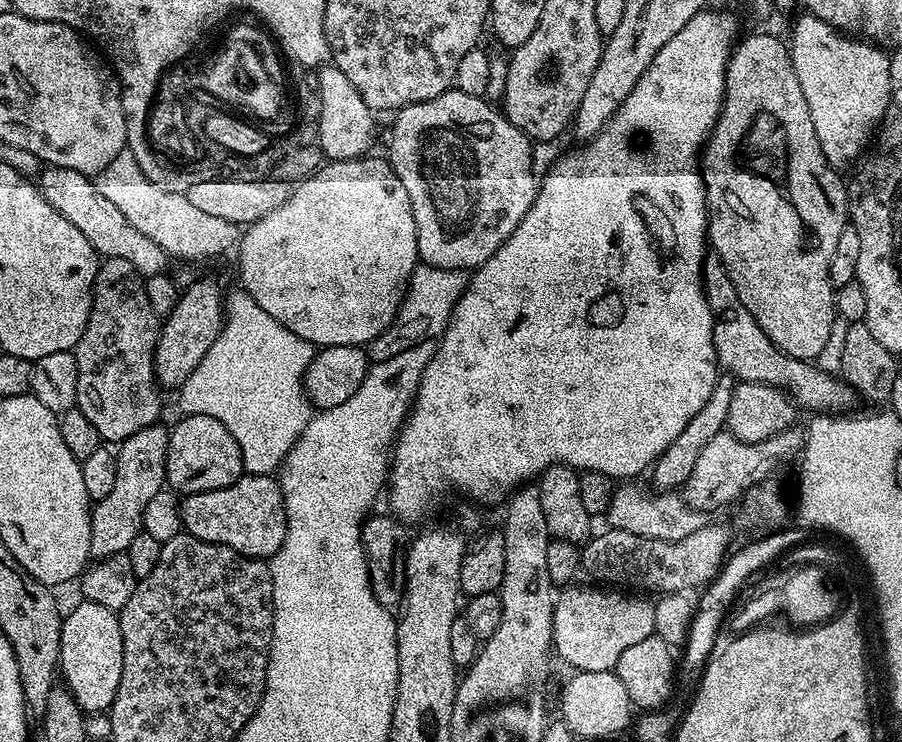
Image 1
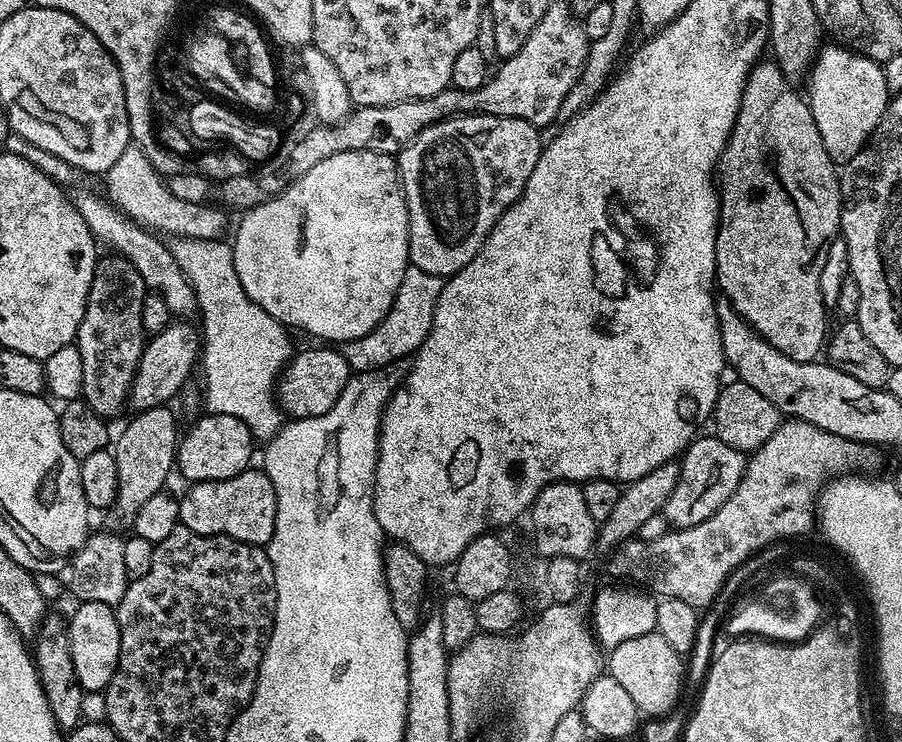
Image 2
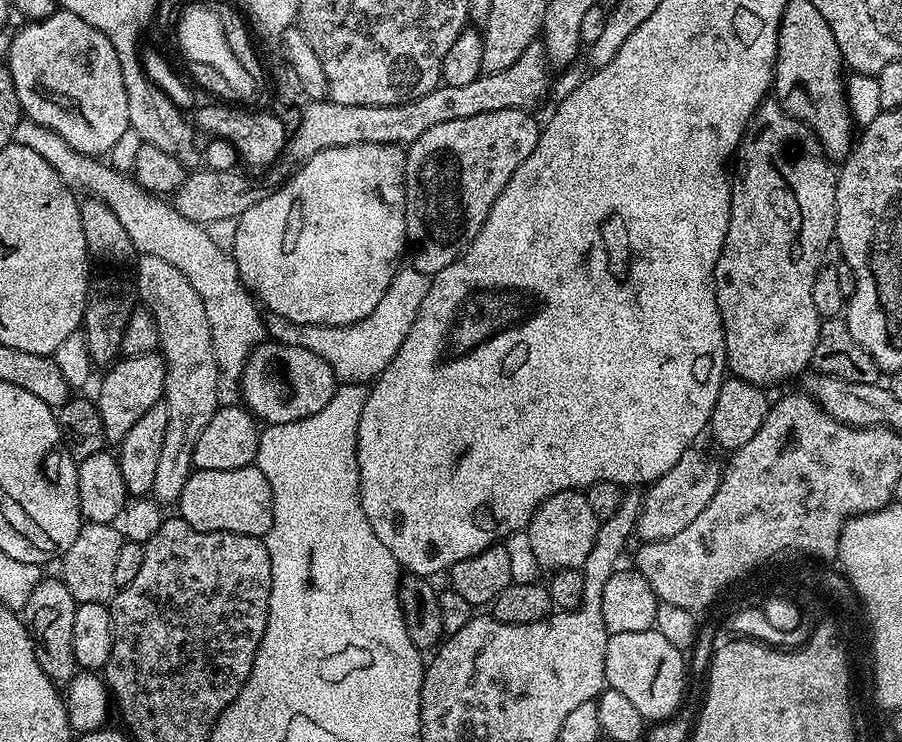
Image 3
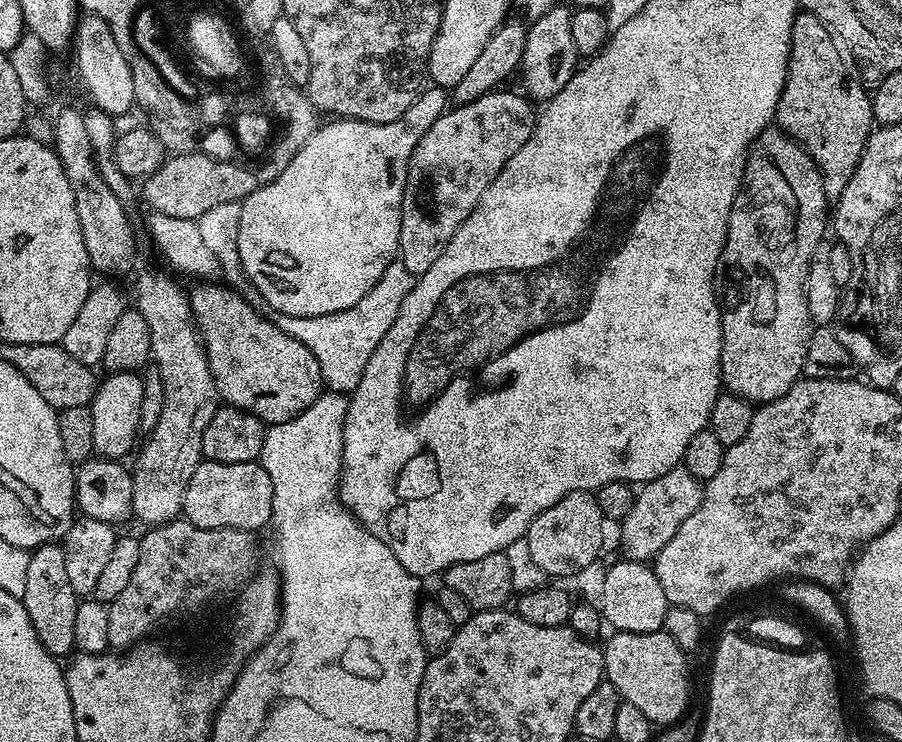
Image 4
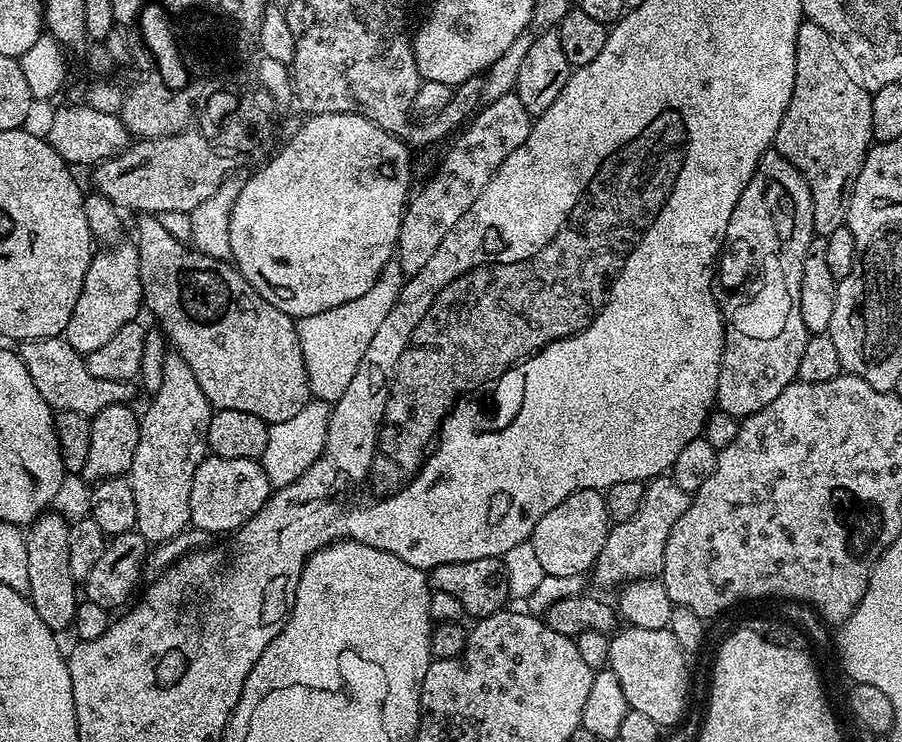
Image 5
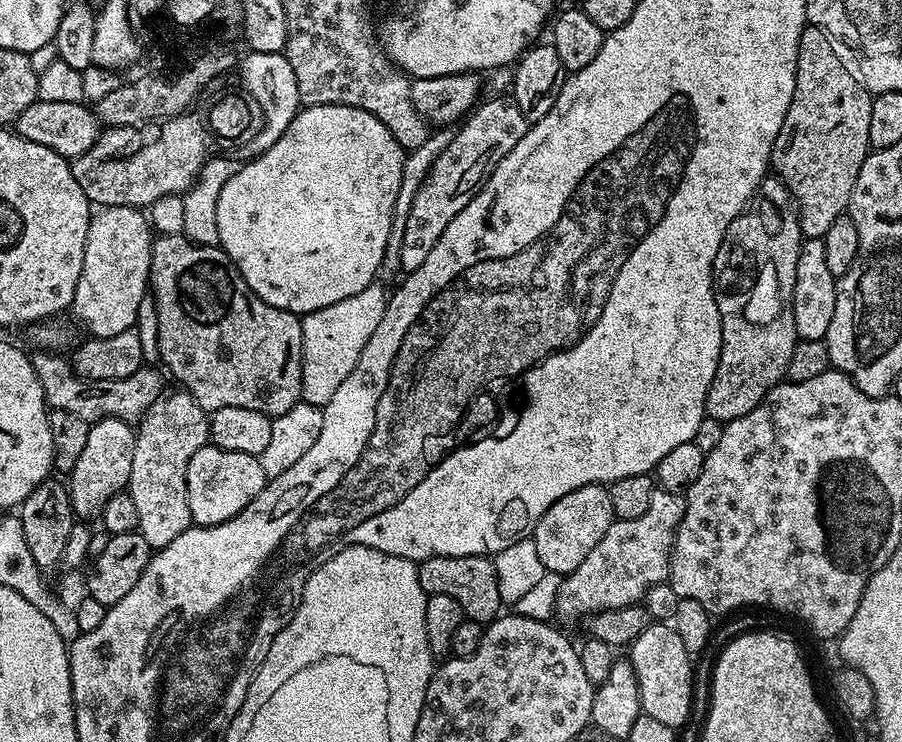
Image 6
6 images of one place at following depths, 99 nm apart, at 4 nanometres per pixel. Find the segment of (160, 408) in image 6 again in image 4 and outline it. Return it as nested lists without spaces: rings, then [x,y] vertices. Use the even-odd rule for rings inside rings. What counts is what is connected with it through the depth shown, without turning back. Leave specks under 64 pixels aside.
[[[144,272],[137,278],[134,304],[135,311],[140,312],[142,318],[146,318],[146,326],[150,326],[151,363],[159,368],[164,387],[162,418],[158,418],[158,426],[147,433],[148,441],[144,449],[143,444],[139,449],[140,457],[132,472],[132,515],[144,526],[165,524],[183,513],[186,486],[190,486],[194,470],[202,463],[202,434],[222,404],[204,353],[204,341],[192,319],[189,293],[183,292],[167,276],[169,273],[164,272]]]

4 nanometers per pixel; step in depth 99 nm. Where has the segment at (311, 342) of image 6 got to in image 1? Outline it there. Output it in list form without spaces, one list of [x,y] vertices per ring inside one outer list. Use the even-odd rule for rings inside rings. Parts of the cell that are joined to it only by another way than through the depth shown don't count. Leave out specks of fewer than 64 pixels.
[[[417,263],[408,279],[408,289],[404,292],[404,301],[396,311],[392,324],[382,334],[373,338],[367,345],[366,355],[369,361],[375,362],[394,358],[394,354],[402,354],[402,350],[410,350],[415,344],[420,344],[429,337],[436,338],[443,333],[452,317],[454,306],[466,287],[466,276],[463,271],[442,270],[431,268],[429,264]]]

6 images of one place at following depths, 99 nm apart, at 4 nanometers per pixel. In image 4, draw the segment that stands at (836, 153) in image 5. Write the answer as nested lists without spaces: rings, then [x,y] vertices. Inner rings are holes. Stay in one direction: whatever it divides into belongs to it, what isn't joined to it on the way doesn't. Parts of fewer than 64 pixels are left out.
[[[803,10],[797,11],[794,18],[786,86],[778,102],[775,123],[810,154],[810,158],[818,166],[829,201],[835,202],[842,190],[846,190],[846,182],[850,182],[850,177],[854,175],[868,136],[874,131],[872,97],[869,89],[850,75],[848,67],[838,54],[838,46],[834,46],[834,38],[828,27],[817,16]]]

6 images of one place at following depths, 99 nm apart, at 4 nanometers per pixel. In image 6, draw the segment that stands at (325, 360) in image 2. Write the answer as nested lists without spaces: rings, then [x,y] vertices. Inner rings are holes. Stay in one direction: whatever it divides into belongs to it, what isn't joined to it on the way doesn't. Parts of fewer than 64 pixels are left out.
[[[183,234],[157,235],[150,254],[150,295],[158,306],[159,363],[168,367],[167,375],[177,380],[183,391],[189,392],[211,414],[222,406],[242,406],[258,410],[273,418],[286,414],[301,403],[302,386],[302,326],[294,312],[270,306],[246,286],[242,274],[223,248],[212,244],[196,244]]]

